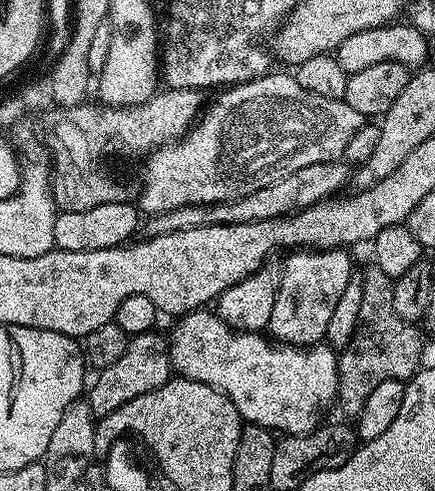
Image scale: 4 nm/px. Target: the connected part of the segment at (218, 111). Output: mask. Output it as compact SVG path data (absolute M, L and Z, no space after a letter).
M270 72L250 82L234 84L222 89L213 103L204 107L198 121L190 126L183 137L167 146L154 150L148 157L145 187L141 190L139 206L146 215L156 216L178 210L184 206L218 206L221 202L234 202L236 198L259 192L275 180L307 168L307 164L338 161L347 144L359 128L366 125L364 114L355 112L351 104L339 98L315 96L307 88L299 88L292 73Z

